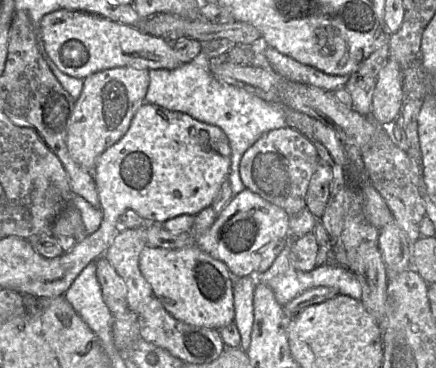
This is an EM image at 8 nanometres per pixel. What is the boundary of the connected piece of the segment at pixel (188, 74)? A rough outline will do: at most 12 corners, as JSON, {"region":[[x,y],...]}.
{"region":[[211,59],[151,69],[145,101],[216,125],[231,147],[228,182],[243,154],[288,126],[280,102],[216,79]]}

